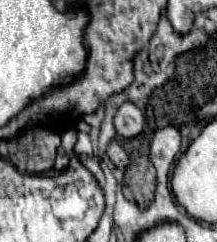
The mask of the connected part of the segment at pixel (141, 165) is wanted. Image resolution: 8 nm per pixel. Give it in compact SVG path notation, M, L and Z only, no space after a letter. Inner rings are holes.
M138 134L132 140L122 138L122 146L128 146L126 152L130 156L130 166L124 170L124 196L128 200L138 202L140 206L150 204L156 190L156 170L148 158L152 134ZM126 142L126 144L124 144Z

